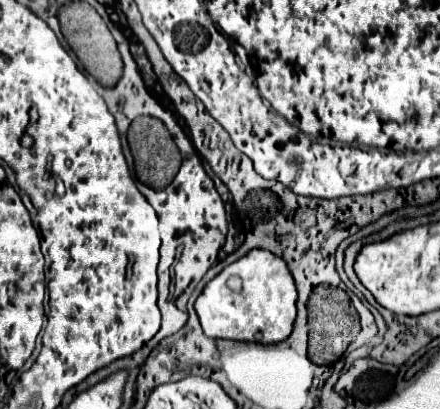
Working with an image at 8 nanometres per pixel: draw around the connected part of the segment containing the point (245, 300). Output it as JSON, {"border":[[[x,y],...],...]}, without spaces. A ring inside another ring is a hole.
{"border":[[[251,250],[247,256],[227,266],[205,286],[203,294],[195,302],[195,310],[199,314],[203,332],[209,338],[253,342],[259,334],[261,344],[277,344],[289,338],[293,330],[297,316],[295,302],[297,288],[287,264],[267,250]],[[231,276],[233,280],[239,280],[239,284],[233,288],[227,282]]]}

